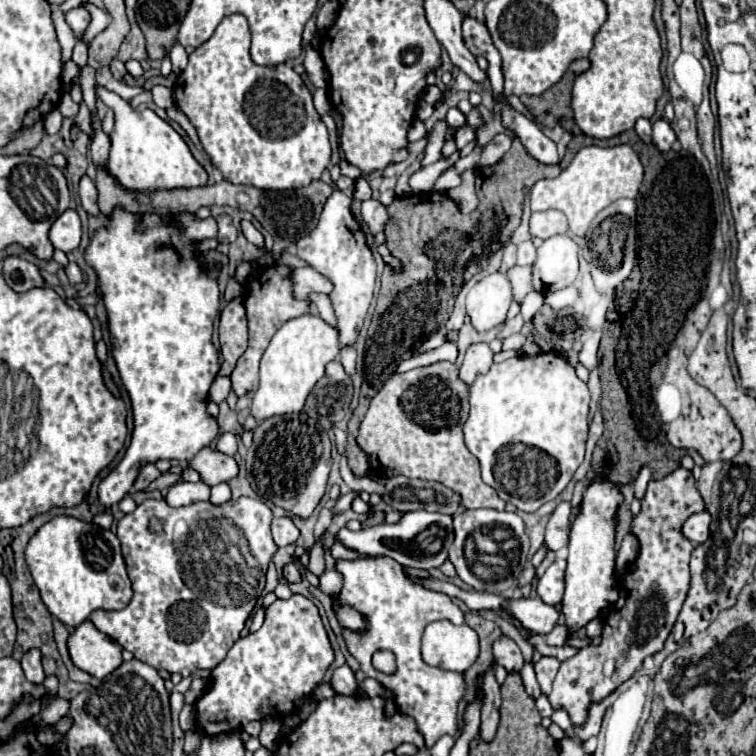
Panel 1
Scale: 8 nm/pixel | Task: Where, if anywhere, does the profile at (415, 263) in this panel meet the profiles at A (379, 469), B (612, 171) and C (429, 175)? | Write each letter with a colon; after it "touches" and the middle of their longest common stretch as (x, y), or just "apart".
A: touches (362, 419)
B: touches (544, 178)
C: touches (423, 192)

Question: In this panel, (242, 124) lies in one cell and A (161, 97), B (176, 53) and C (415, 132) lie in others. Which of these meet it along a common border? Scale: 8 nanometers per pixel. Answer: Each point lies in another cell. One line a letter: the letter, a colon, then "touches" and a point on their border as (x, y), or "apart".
A: touches (173, 96)
B: touches (185, 66)
C: apart

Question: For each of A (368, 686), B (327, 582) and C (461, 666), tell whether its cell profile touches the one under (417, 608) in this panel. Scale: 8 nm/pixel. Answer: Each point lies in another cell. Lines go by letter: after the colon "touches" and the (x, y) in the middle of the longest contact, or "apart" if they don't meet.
A: touches (375, 680)
B: touches (342, 578)
C: touches (421, 646)

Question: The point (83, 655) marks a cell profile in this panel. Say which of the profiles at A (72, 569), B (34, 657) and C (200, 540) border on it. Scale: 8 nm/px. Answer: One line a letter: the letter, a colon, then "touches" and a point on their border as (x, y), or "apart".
A: touches (82, 622)
B: apart
C: touches (105, 634)

